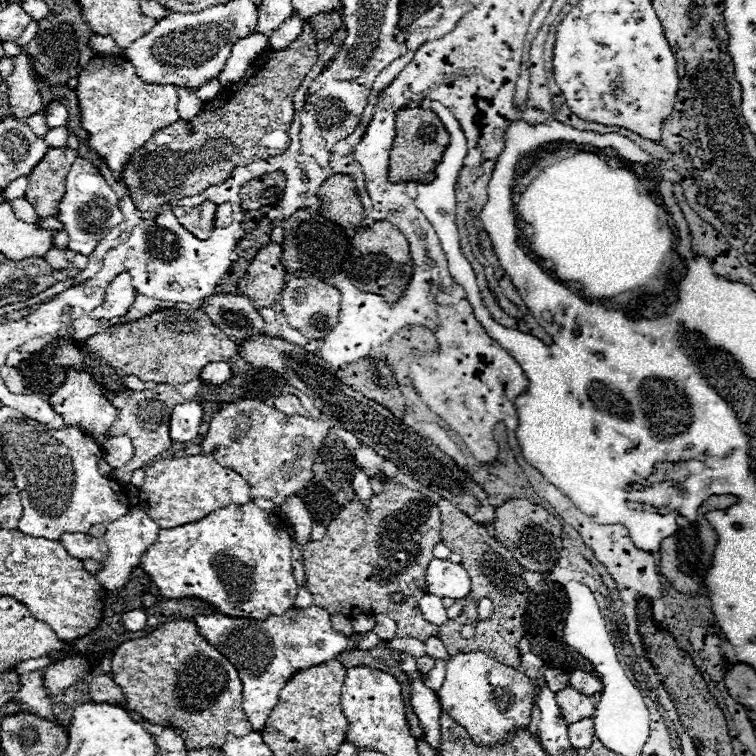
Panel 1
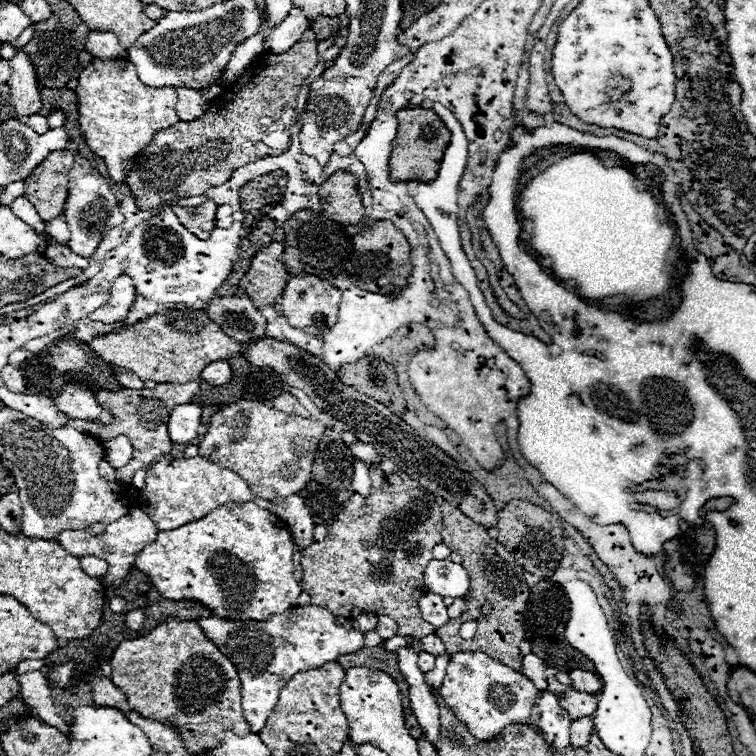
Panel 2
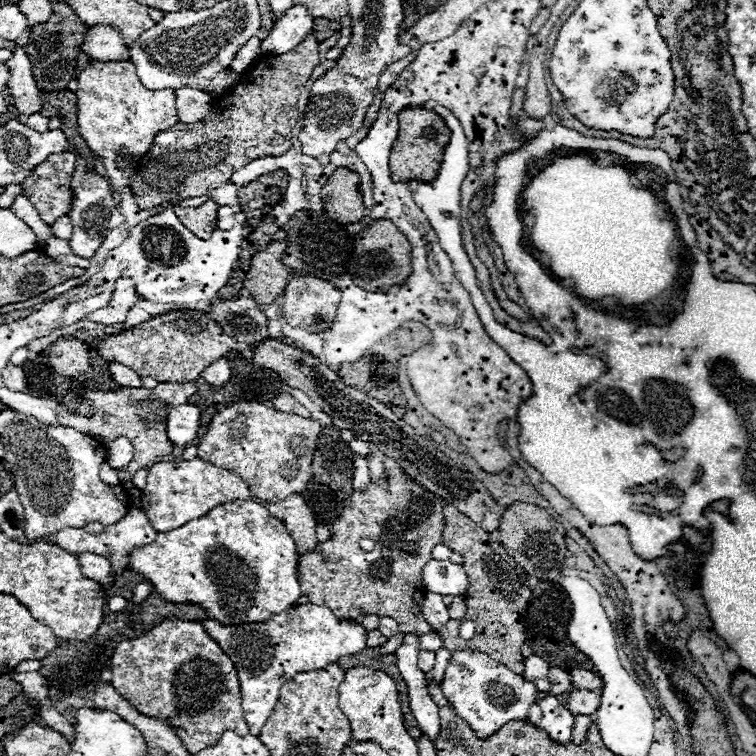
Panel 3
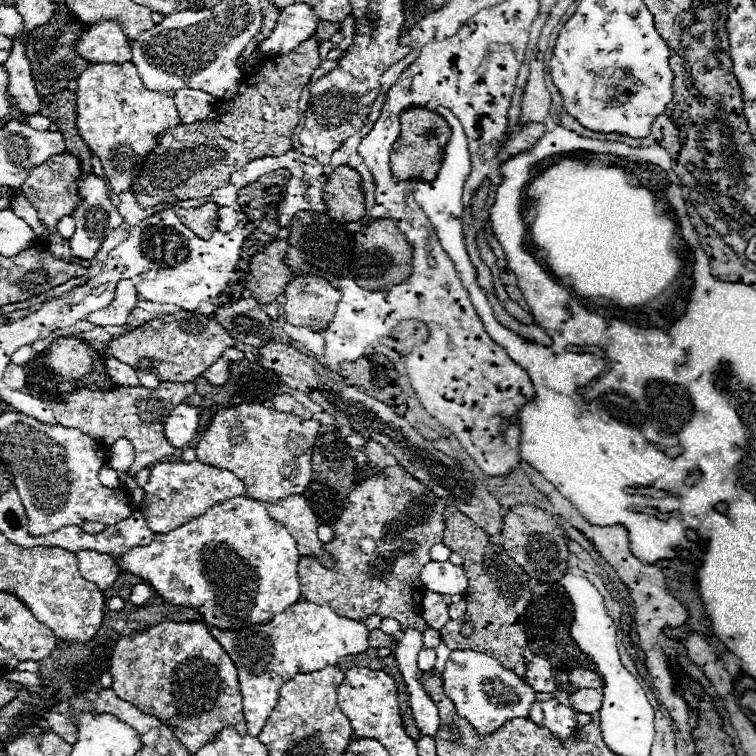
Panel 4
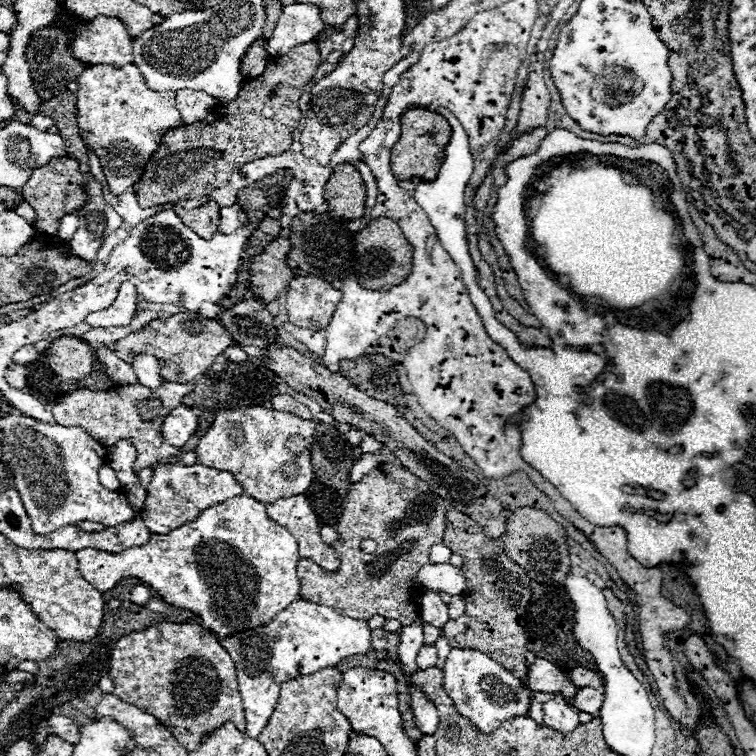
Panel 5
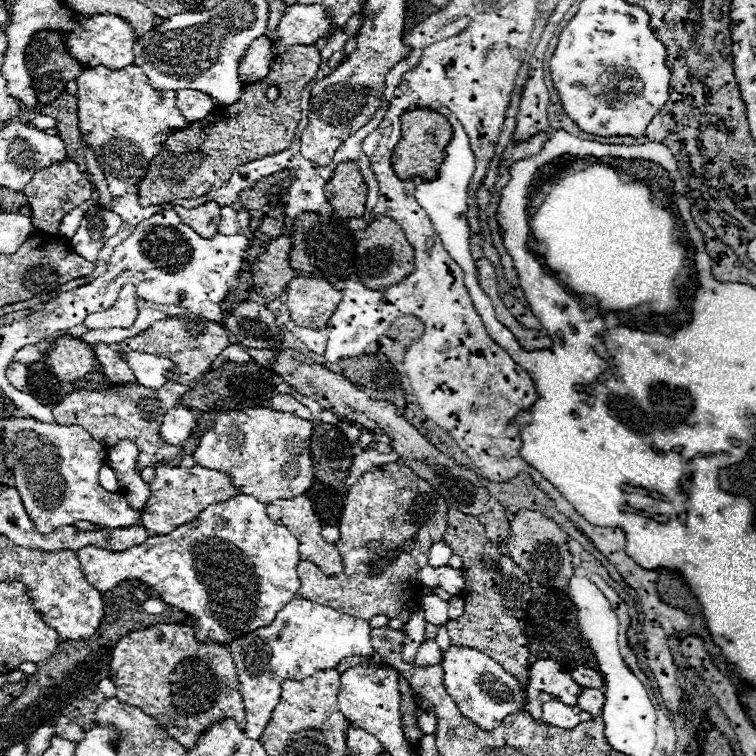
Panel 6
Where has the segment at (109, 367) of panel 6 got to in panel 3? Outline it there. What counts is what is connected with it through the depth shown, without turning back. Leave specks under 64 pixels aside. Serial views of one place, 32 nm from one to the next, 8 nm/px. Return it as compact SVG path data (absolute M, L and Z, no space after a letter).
M114 362L114 364L110 364L110 372L112 372L114 382L118 382L124 388L140 388L142 386L140 376L134 370L130 370L128 366L120 366Z

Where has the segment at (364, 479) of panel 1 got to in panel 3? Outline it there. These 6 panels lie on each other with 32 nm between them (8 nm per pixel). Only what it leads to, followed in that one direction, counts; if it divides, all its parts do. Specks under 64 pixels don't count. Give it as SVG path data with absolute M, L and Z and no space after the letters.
M354 456L354 480L352 480L352 486L356 490L364 490L368 484L370 484L368 462L362 456Z

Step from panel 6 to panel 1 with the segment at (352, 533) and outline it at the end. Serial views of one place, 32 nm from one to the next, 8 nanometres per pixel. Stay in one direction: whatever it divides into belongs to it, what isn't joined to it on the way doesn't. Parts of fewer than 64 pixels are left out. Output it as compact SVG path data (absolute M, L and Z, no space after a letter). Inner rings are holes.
M388 480L386 490L378 496L372 496L370 508L360 508L358 500L352 500L342 512L336 516L334 522L326 526L326 536L316 542L308 542L304 548L304 566L306 566L306 586L314 598L314 606L324 608L330 614L344 614L344 616L358 616L358 614L386 614L390 616L398 630L396 638L416 638L420 642L428 638L438 638L440 628L430 624L422 618L418 608L418 600L426 594L426 570L432 562L432 548L442 540L440 538L440 512L430 498L426 498L418 490L410 490L400 482ZM402 592L406 598L404 604L396 606L390 602L390 594Z

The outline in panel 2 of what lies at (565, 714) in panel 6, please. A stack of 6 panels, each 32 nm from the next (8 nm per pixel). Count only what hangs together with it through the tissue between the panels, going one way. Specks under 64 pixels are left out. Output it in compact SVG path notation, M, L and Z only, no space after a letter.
M542 690L542 696L536 700L536 706L540 708L542 716L538 722L538 730L542 738L546 740L552 750L560 752L570 746L570 720L562 706L558 704L556 694L550 690Z

